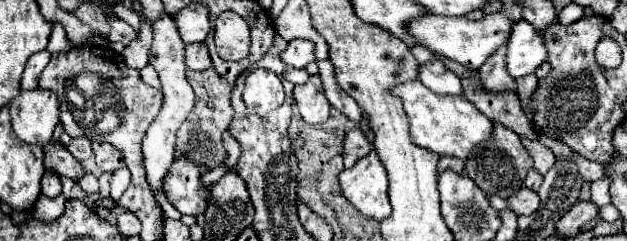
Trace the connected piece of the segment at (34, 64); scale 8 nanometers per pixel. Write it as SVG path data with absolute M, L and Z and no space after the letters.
M44 50L30 57L24 77L22 77L22 89L36 89L38 77L50 61L51 54Z

